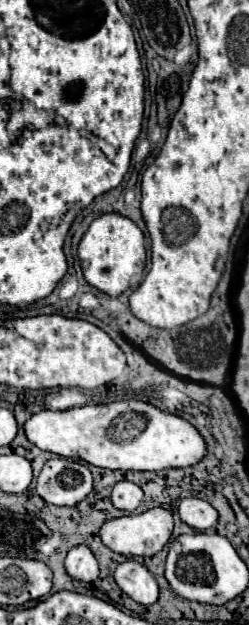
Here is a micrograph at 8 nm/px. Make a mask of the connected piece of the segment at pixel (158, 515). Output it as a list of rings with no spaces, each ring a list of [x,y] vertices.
[[[150,508],[138,516],[122,516],[122,518],[114,518],[102,524],[100,528],[100,538],[102,542],[116,554],[124,554],[124,556],[154,556],[158,554],[170,540],[172,536],[172,514],[164,508]]]

